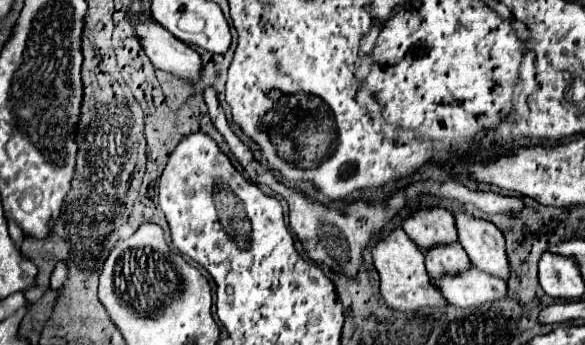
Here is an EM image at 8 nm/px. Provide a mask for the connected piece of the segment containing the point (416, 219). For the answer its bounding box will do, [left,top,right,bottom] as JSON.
[404,207,458,251]

